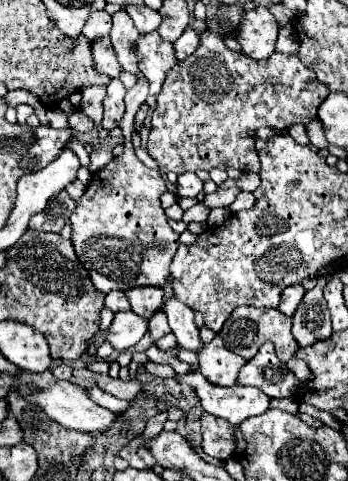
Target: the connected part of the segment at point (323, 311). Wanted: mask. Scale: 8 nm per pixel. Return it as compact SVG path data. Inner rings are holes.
M319 279L313 289L309 289L293 315L293 337L299 347L313 345L315 341L329 339L331 335L331 319L329 309L323 297L323 287L327 279Z

